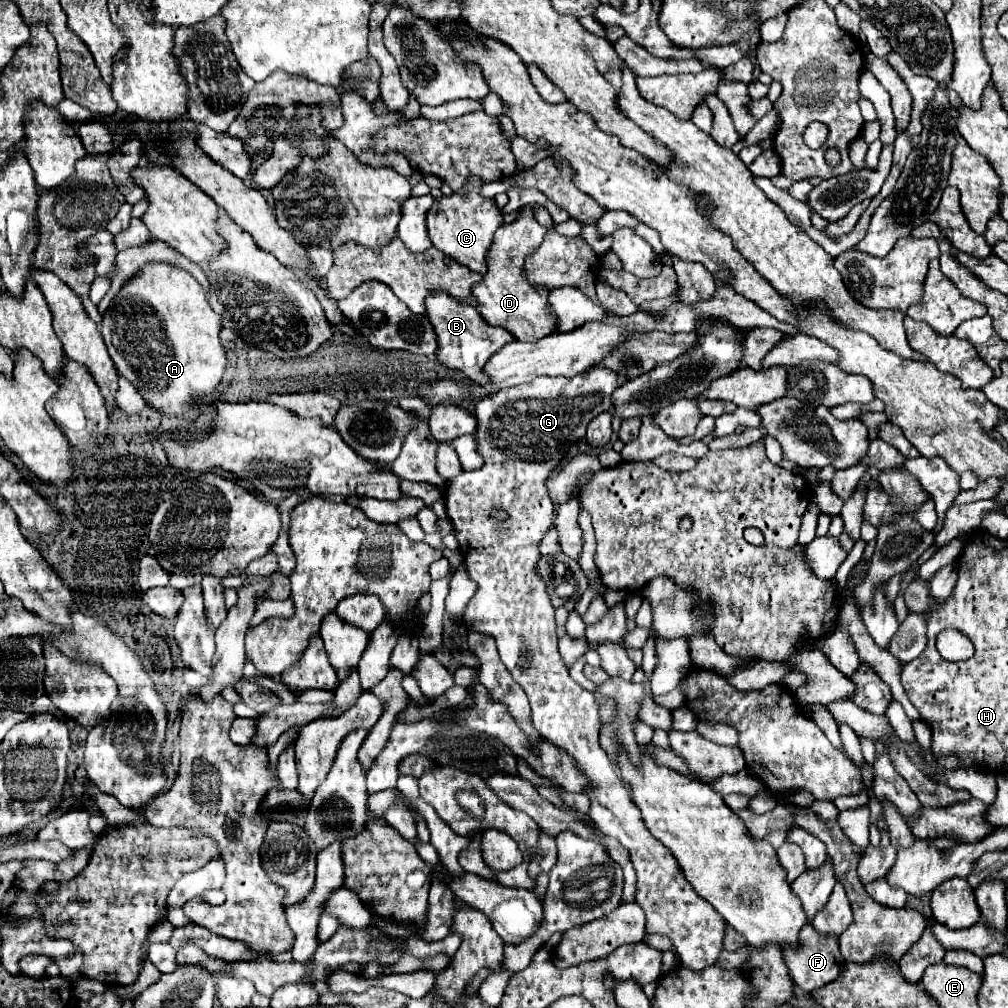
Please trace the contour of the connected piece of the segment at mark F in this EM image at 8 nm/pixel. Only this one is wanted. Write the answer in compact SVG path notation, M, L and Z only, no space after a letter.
M810 923L800 931L800 947L782 947L782 953L794 983L806 993L836 979L844 965L838 951L838 939L816 935Z

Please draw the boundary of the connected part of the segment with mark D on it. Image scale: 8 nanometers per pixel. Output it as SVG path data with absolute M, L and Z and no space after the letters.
M526 207L514 223L502 225L496 231L494 243L488 251L488 271L482 275L482 281L472 287L472 295L478 301L480 315L488 323L492 323L494 327L504 327L520 341L534 343L544 335L556 333L556 317L548 311L548 289L532 287L524 277L526 255L542 243L548 231L534 219L530 209L532 207Z

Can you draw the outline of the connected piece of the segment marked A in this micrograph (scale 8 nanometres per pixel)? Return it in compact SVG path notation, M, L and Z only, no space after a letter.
M146 263L140 267L140 271L130 277L112 299L100 323L100 333L116 369L130 379L130 383L152 407L162 409L170 417L182 417L180 421L194 421L198 407L192 403L198 401L200 395L212 395L222 381L226 353L218 339L220 329L222 317L208 305L202 285L188 271L170 263Z

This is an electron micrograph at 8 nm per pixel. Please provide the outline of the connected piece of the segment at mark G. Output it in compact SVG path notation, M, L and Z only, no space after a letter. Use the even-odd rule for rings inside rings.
M596 367L590 373L580 373L570 379L540 377L540 379L534 379L532 383L502 389L498 393L492 393L480 399L474 405L474 415L478 419L478 429L474 437L478 443L478 453L484 457L484 465L476 471L462 471L458 477L448 479L444 501L446 501L448 519L452 521L454 531L456 531L460 553L464 555L464 561L466 561L466 573L478 585L472 601L468 601L464 609L464 615L462 615L464 625L468 627L468 631L478 631L488 637L494 637L502 663L508 667L514 681L526 691L530 699L532 721L538 733L550 743L554 743L556 747L560 747L564 753L568 753L574 759L578 771L590 779L586 795L590 797L592 805L590 805L588 815L596 823L596 827L604 831L604 835L612 835L614 839L618 839L630 853L630 859L638 875L636 903L644 909L646 933L670 937L680 963L688 969L700 971L704 967L714 965L718 959L718 953L722 951L724 919L720 917L716 909L712 909L710 903L706 903L704 899L700 899L700 895L696 895L696 891L692 891L692 885L682 875L670 851L650 835L644 821L640 819L640 811L634 807L630 799L630 791L626 789L626 783L620 779L618 769L608 759L606 751L600 747L598 743L598 729L600 729L598 705L594 701L594 695L582 689L570 677L558 653L554 607L546 593L544 581L536 575L536 563L540 561L538 545L544 533L552 527L552 519L554 519L554 503L546 489L548 477L564 459L566 449L586 435L588 423L596 415L610 409L612 391L624 381L626 379L620 377L618 373L612 373L610 369L604 369L604 367ZM496 509L506 511L508 519L506 521L492 519L492 511Z

